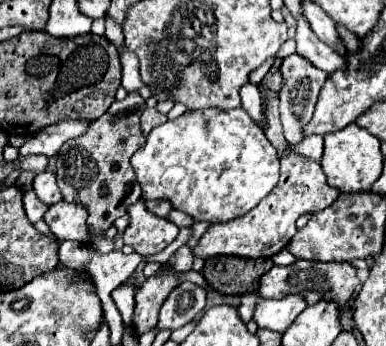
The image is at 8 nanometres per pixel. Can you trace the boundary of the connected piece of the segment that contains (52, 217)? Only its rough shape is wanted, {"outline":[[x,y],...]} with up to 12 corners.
{"outline":[[55,203],[43,217],[59,241],[87,243],[87,211]]}

